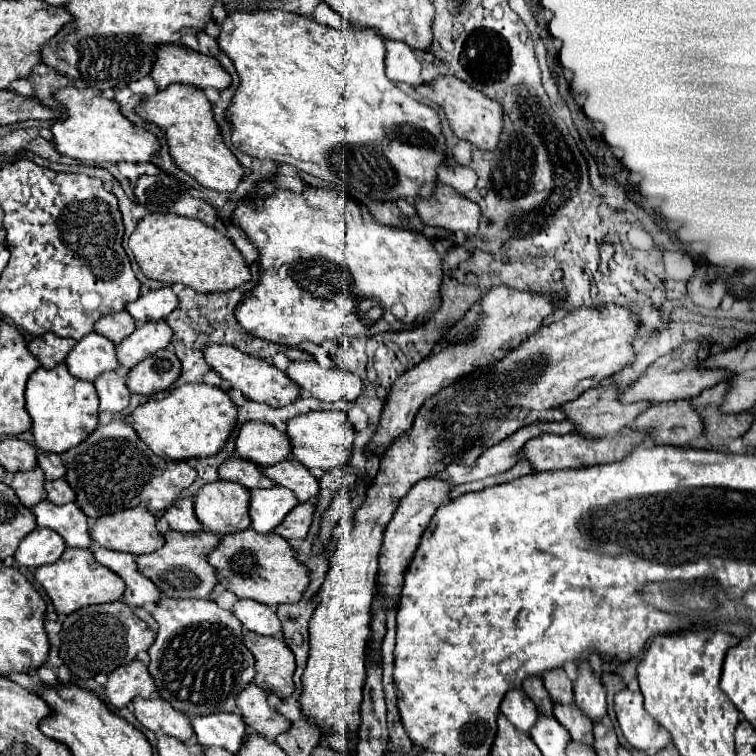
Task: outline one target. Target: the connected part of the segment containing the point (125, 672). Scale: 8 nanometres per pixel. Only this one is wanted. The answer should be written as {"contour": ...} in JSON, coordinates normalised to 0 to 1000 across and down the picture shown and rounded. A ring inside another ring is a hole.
{"contour":[[[185,873],[156,881],[148,892],[143,892],[140,921],[151,937],[169,934],[180,921],[198,923],[204,915],[204,897],[198,897],[196,881]]]}

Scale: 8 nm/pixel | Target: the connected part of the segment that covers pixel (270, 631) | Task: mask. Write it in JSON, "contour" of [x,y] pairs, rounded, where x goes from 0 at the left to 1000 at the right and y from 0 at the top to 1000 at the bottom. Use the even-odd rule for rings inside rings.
{"contour":[[[331,791],[312,794],[307,802],[310,815],[320,823],[320,828],[331,836],[347,839],[347,841],[368,841],[370,839],[370,820],[362,812],[362,807],[352,799],[336,796]]]}

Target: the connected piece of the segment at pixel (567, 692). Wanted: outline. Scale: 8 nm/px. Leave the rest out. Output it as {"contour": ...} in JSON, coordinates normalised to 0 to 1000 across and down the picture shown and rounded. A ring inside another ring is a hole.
{"contour":[[[733,884],[722,892],[717,892],[717,899],[720,899],[720,907],[725,910],[733,929],[741,929],[741,931],[757,931],[759,929],[757,902],[749,894],[746,884]]]}

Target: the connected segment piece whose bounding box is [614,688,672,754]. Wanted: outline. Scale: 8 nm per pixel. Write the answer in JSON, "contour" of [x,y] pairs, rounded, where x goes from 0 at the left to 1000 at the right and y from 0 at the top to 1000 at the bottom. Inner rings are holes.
{"contour":[[[833,910],[815,915],[812,939],[823,971],[839,989],[865,997],[886,984],[886,968],[870,960],[870,955],[854,944],[847,915],[839,915]]]}

